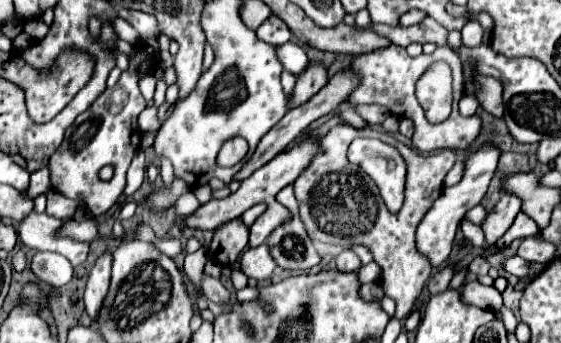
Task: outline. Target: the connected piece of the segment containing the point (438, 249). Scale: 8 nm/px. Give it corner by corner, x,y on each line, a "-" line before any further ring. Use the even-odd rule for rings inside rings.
485,142
477,152
471,152
463,164
463,178
459,180
459,184
445,188
443,194
439,196
439,202
435,202
431,206
431,210
425,214
425,218
421,220
419,228
417,228
417,248
421,248
421,252
425,252
425,256
429,256
429,260
433,260
433,266
439,266
447,260
451,248
453,248
453,240
455,240
455,232
459,228
459,222
463,220
465,212
471,210
473,206
477,206
481,202
481,198
487,192
487,186
493,178
493,172
497,168
501,150
495,148
491,142

